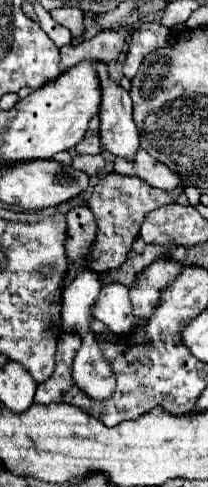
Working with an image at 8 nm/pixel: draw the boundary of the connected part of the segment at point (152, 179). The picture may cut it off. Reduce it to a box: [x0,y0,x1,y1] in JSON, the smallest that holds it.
[115,149,181,191]

